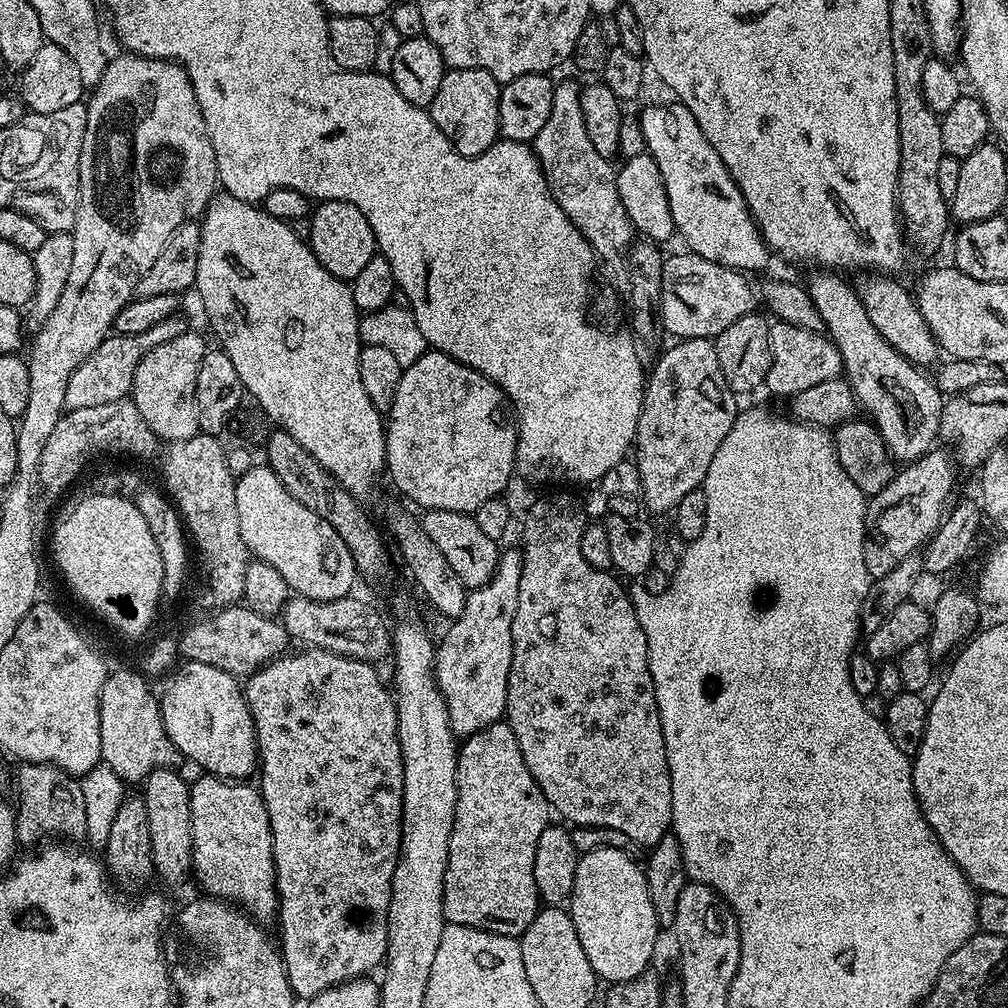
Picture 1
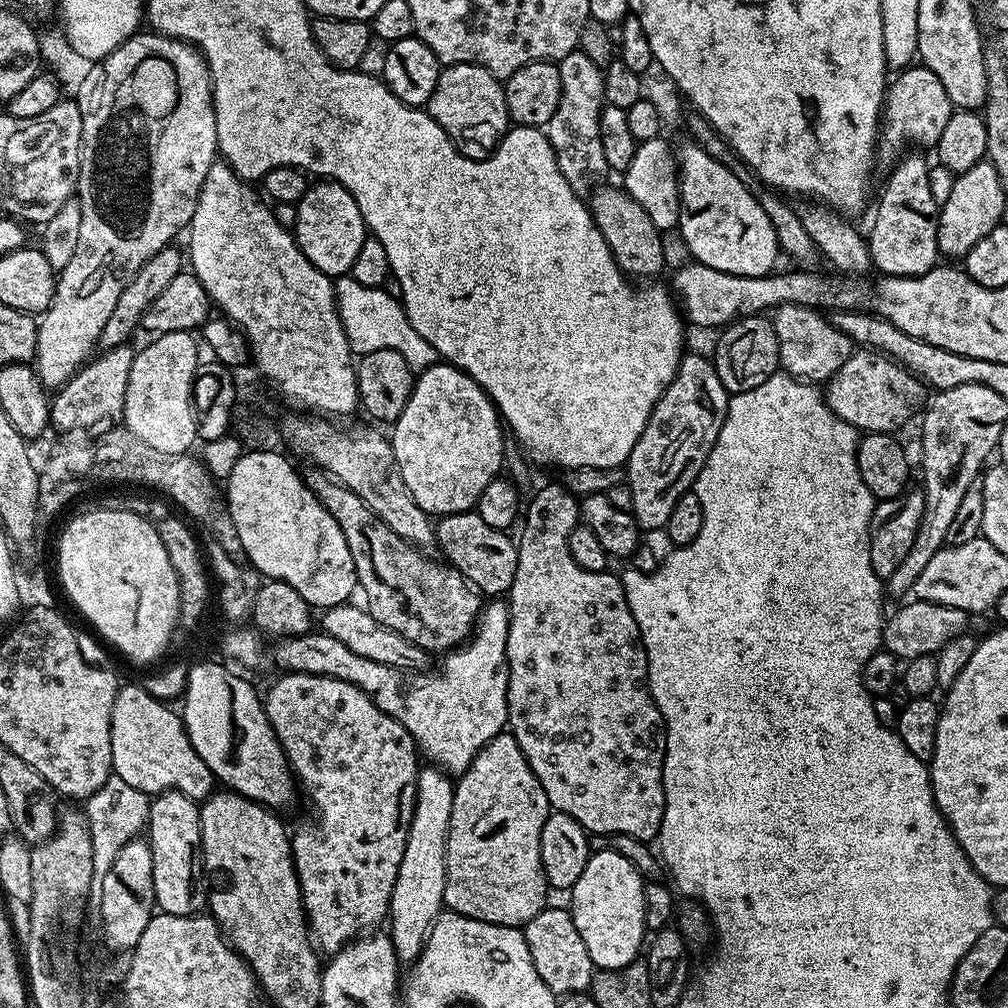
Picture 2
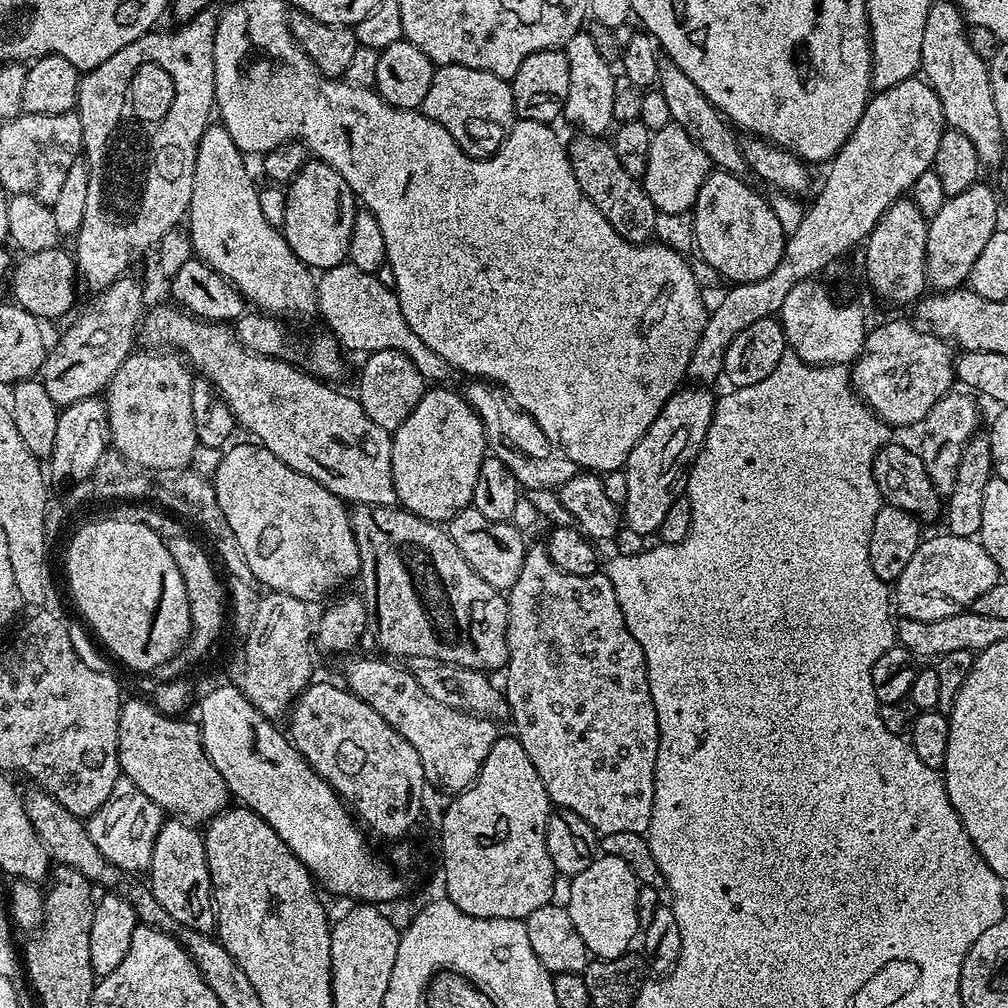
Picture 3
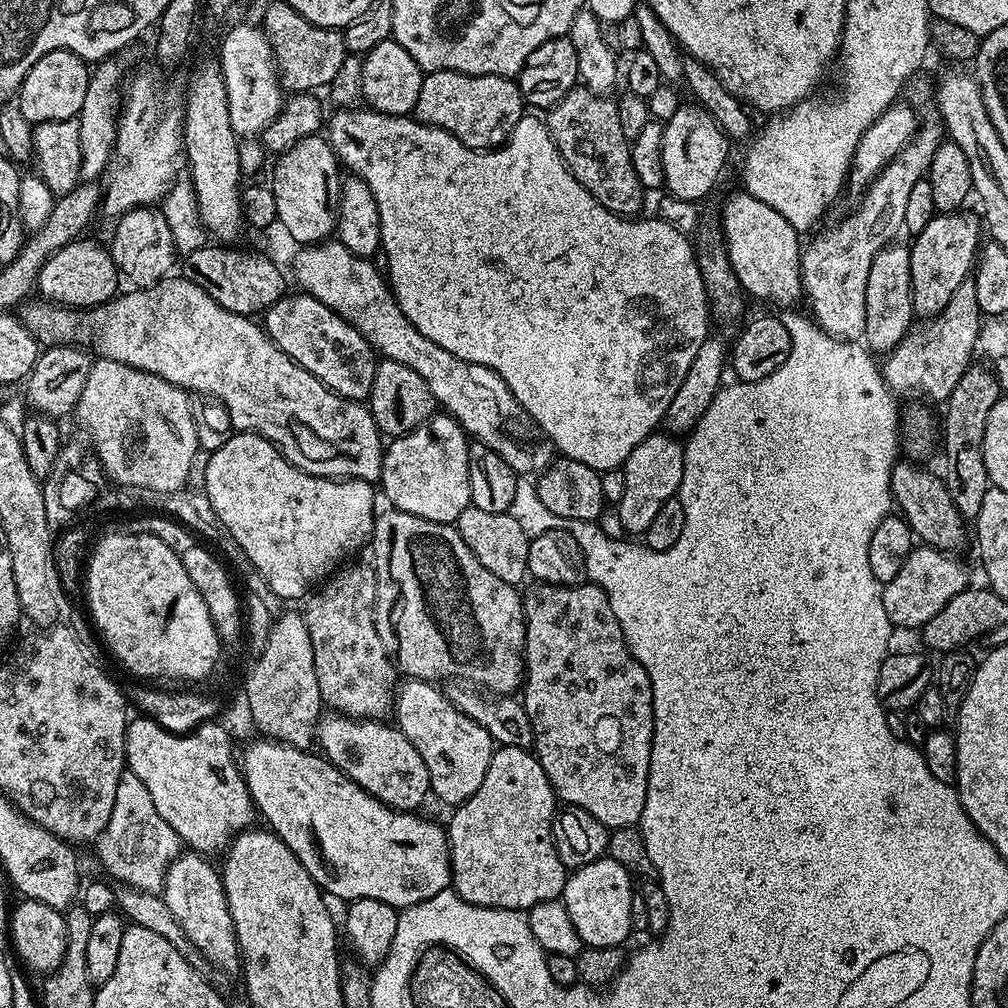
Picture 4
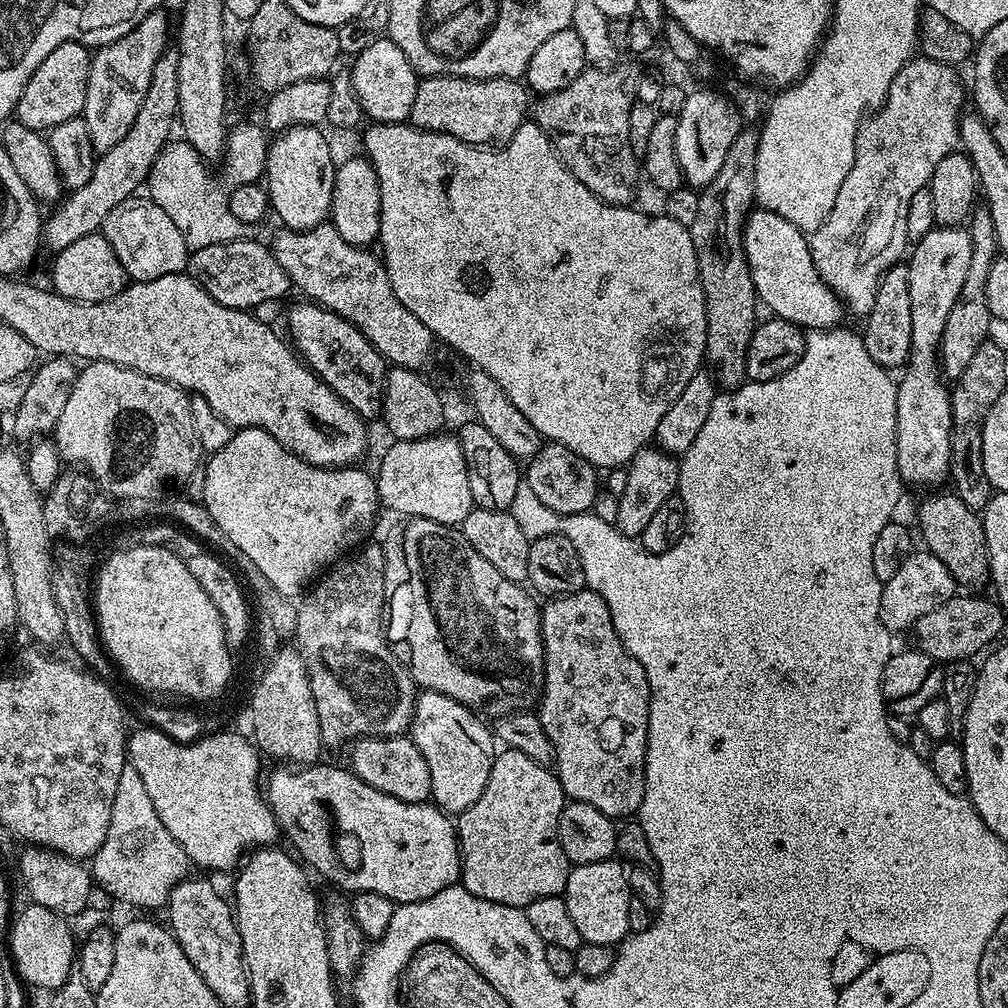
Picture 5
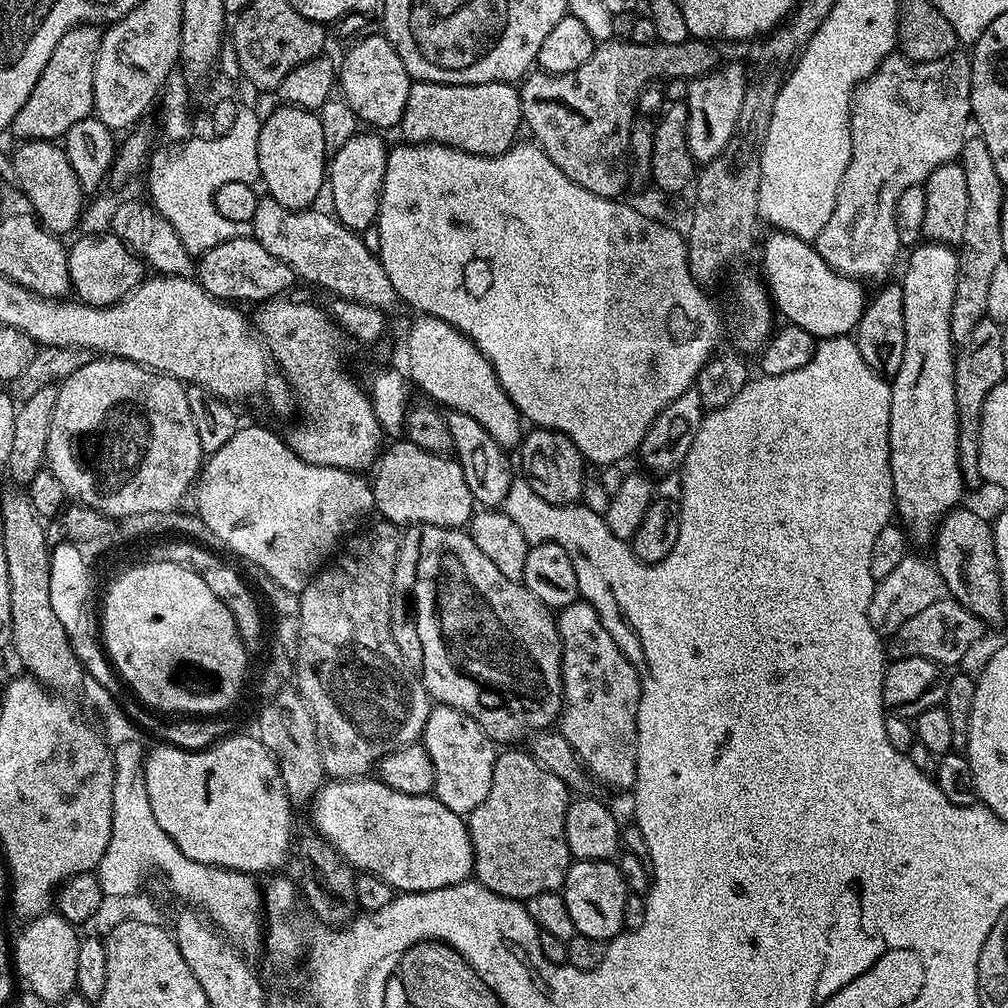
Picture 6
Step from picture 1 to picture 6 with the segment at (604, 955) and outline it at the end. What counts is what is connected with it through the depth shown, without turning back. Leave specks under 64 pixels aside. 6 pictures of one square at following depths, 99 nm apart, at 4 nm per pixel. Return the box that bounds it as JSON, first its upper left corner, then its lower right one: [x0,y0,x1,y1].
[562,860,630,942]

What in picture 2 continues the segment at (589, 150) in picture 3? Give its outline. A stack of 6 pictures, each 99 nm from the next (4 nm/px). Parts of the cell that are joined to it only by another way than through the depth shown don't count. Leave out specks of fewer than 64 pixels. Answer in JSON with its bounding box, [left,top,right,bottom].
[590,187,664,278]

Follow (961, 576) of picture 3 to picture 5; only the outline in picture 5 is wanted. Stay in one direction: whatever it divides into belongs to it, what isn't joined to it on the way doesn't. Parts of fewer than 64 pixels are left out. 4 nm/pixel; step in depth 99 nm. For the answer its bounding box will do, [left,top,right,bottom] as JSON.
[880,550,958,634]

